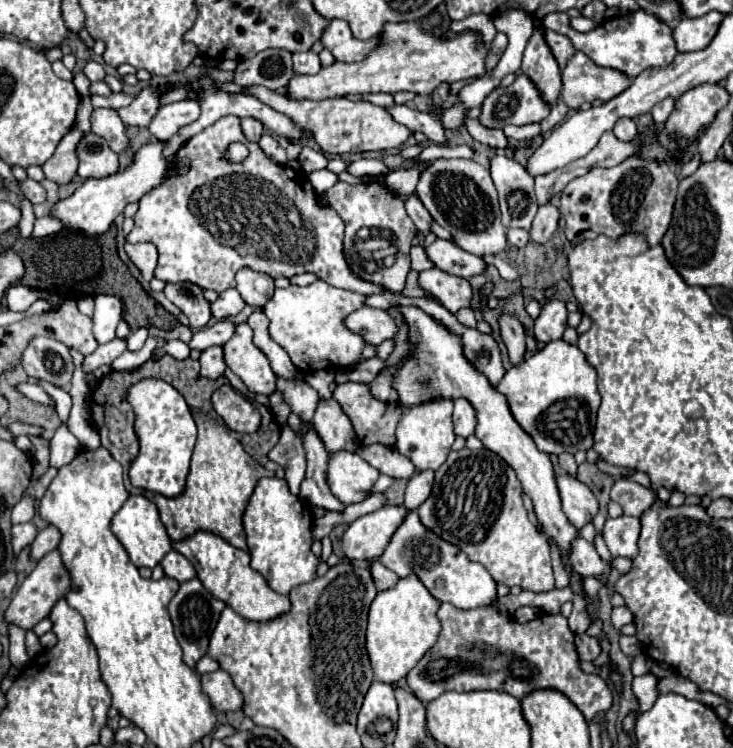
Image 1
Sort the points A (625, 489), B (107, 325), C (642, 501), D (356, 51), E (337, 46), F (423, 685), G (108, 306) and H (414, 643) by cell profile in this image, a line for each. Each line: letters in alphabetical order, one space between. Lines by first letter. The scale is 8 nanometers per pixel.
A C
B G
D E
F
H

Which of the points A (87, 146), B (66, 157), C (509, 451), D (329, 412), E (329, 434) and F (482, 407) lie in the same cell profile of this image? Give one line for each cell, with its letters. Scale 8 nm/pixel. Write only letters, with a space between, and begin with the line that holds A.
A
B
C F
D E

